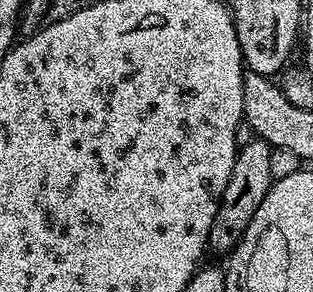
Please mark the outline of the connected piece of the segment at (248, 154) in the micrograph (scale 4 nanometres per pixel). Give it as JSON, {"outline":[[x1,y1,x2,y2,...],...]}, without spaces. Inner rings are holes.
{"outline":[[257,137,237,149,234,172,230,172,230,180,226,180,226,192,222,192,222,200,214,216,214,224,210,224,209,251,217,250,218,253,227,255,240,243,246,228,250,228,250,220,254,220,254,212,262,204,262,200,266,200,266,192,270,192,274,181,270,172,270,156,273,149,269,142]]}

